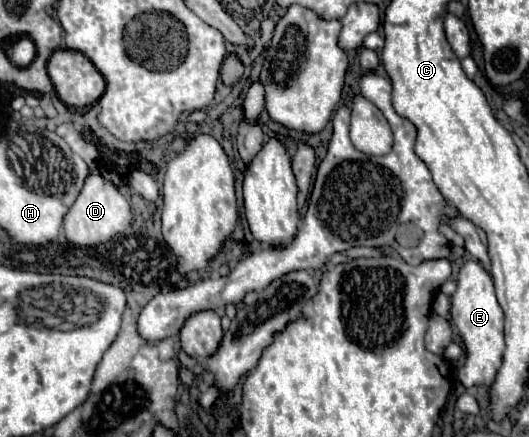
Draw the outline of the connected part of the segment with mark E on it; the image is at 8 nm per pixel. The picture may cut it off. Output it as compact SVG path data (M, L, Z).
M465 261L457 275L457 291L451 295L451 319L459 329L465 343L465 365L461 371L461 383L465 387L491 385L497 369L501 367L501 357L505 351L503 341L503 309L495 297L493 277L479 261Z

